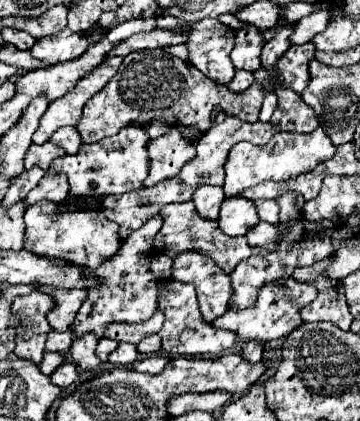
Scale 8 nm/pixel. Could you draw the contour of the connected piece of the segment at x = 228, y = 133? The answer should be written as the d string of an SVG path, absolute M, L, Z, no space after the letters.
M226 117L222 123L216 123L214 129L206 131L206 135L202 135L196 143L196 157L182 167L182 171L174 177L174 179L166 179L154 187L140 187L138 191L130 191L130 193L122 193L122 195L112 195L112 197L104 197L102 203L102 213L106 215L108 221L118 223L120 227L120 235L122 239L126 239L130 233L134 233L136 229L140 229L148 219L152 219L154 215L158 215L158 211L168 205L168 203L186 203L192 199L192 193L200 187L200 185L224 185L224 163L226 157L232 149L232 145L240 143L240 141L248 141L252 145L264 145L270 141L272 135L276 135L278 131L274 131L274 127L270 127L270 123L242 123L240 119L230 119Z

